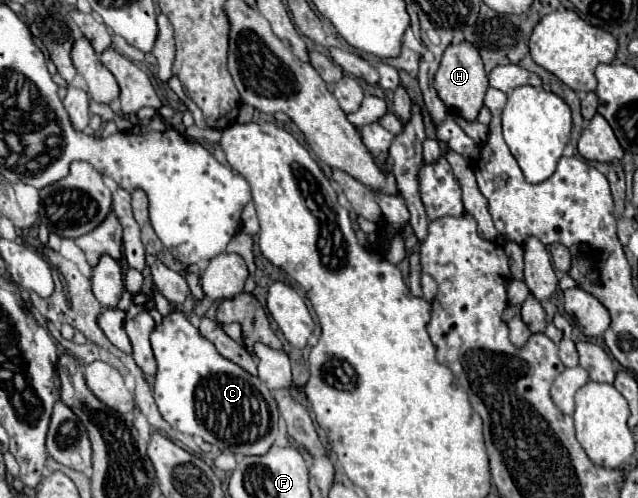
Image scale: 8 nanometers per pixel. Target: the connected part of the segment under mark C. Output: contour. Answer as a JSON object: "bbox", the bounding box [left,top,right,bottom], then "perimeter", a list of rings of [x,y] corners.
{"bbox":[151,312,279,456],"perimeter":[[[171,312],[155,326],[151,346],[157,360],[153,384],[155,402],[161,416],[179,432],[201,436],[219,450],[233,454],[261,456],[269,452],[277,438],[279,408],[267,386],[237,364],[221,358],[215,346],[201,338],[199,330],[181,314]]]}

